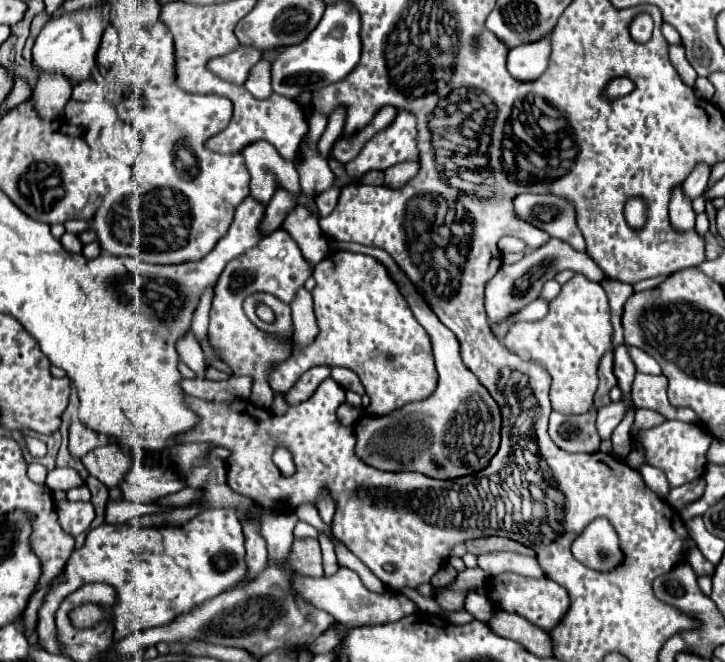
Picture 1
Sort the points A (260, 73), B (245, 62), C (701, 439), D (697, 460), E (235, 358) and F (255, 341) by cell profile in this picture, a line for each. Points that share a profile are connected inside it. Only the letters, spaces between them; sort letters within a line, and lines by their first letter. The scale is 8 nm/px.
A
B
C D
E F

